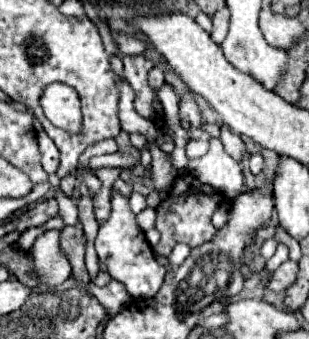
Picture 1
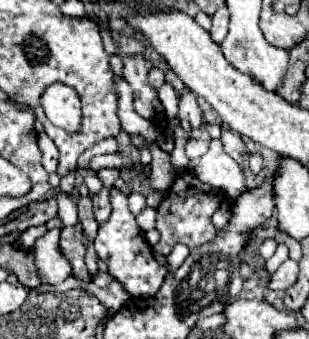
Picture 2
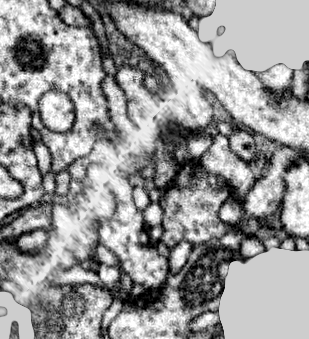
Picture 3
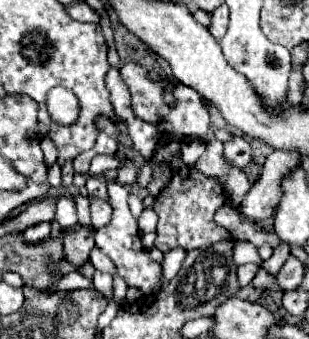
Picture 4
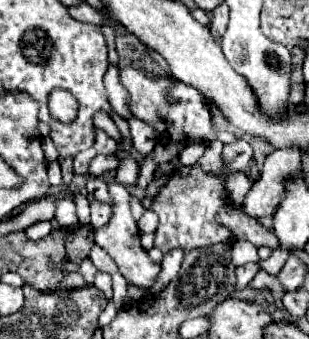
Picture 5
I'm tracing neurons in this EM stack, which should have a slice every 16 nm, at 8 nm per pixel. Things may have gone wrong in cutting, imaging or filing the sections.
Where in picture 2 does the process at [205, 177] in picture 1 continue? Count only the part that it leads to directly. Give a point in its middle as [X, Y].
[215, 168]

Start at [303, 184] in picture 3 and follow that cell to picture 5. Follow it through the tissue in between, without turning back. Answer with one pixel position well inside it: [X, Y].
[297, 218]

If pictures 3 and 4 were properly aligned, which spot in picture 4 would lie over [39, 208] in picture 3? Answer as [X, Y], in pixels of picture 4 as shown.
[44, 202]

